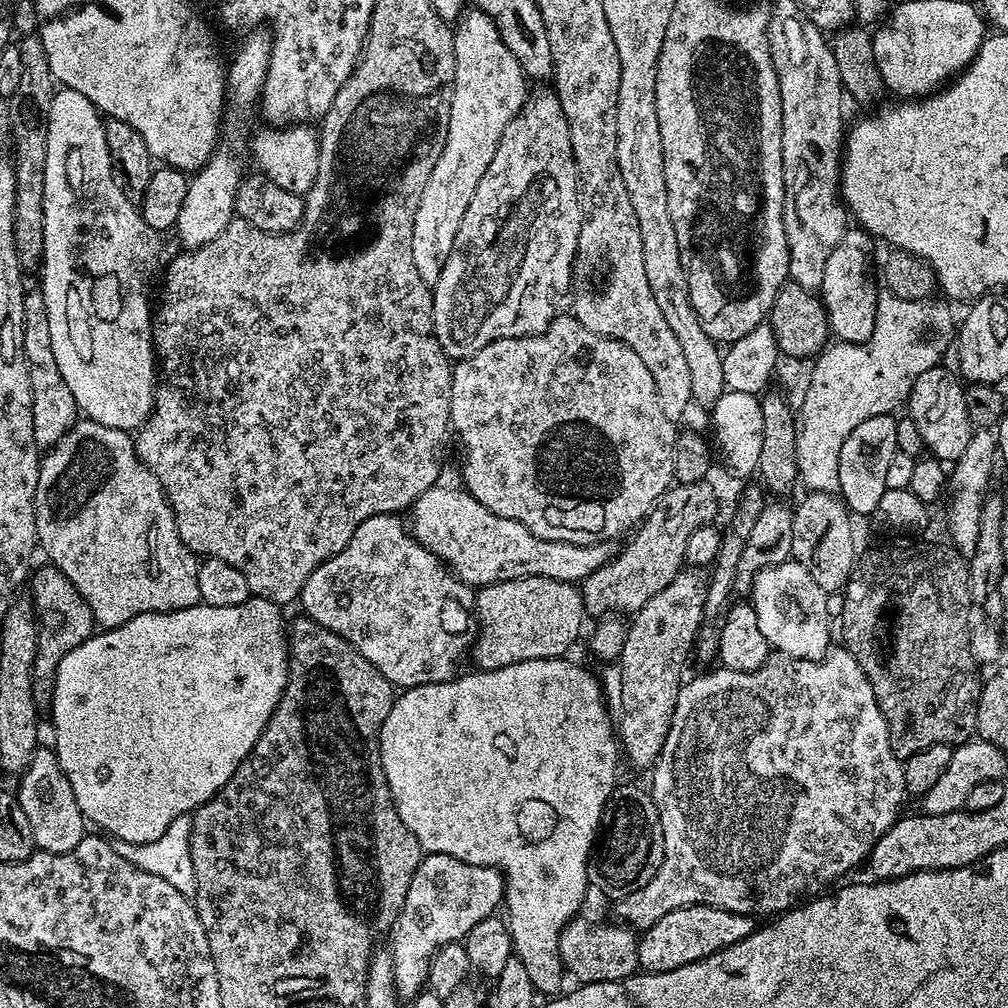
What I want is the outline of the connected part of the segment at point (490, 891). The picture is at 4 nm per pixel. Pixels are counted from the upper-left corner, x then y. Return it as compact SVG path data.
M437 852L425 855L418 870L414 870L414 878L410 878L406 902L390 933L397 997L411 1002L425 991L433 954L442 946L463 941L482 918L493 915L496 907L501 907L503 898L504 874L500 869L474 866Z

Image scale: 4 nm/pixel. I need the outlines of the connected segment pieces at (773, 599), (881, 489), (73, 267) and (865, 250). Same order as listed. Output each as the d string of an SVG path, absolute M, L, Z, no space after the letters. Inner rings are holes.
M794 558L764 568L757 574L750 593L751 606L758 614L758 626L766 637L769 649L775 650L781 656L793 656L799 660L821 660L833 647L834 620L833 617L832 620L828 617L830 608L828 600L830 600L829 595L814 578L810 578L810 570L806 570L806 566L802 566Z
M891 413L875 415L874 418L856 426L850 437L842 444L838 466L839 493L853 515L875 515L878 504L882 500L882 494L888 490L887 471L892 458L899 451L897 424L897 417Z
M61 87L55 93L50 105L49 133L46 134L44 222L42 263L44 285L42 285L42 291L46 298L46 314L50 314L50 346L54 346L54 358L58 361L58 370L62 370L62 378L66 378L66 386L70 386L70 394L74 394L77 409L87 419L98 422L102 426L110 426L131 433L148 421L148 415L151 414L154 403L154 389L158 383L158 372L154 367L154 349L152 347L154 312L150 304L148 308L147 292L148 279L155 274L156 263L160 260L161 233L144 221L139 207L134 203L133 197L122 187L121 181L114 171L112 155L106 146L106 130L102 114L92 105L90 98L86 98L86 94L78 94L78 90L70 90L66 87Z
M859 226L849 227L844 233L842 242L834 246L834 251L826 261L826 270L822 273L822 286L818 289L818 295L824 302L824 309L828 311L828 327L834 333L837 341L845 344L861 344L872 336L874 330L874 318L876 317L876 298L878 284L872 281L872 243L873 237Z

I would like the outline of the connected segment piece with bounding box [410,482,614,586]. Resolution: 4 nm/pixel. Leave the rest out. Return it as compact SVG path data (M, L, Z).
M437 482L413 502L410 515L410 531L417 542L444 561L462 583L473 586L527 576L583 582L614 556L613 545L608 542L571 544L538 538L522 522L486 510L463 486L443 488L443 483Z

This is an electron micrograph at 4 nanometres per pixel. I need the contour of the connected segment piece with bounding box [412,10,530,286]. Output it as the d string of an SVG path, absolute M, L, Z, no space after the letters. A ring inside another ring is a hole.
M465 11L462 19L455 25L452 41L456 65L452 83L448 137L442 154L434 166L434 174L430 174L430 182L426 182L426 190L422 190L422 202L418 202L418 210L414 216L414 242L412 243L414 266L418 266L418 274L422 274L422 282L426 282L429 286L434 286L438 282L442 268L446 266L446 258L458 234L458 226L462 226L462 214L466 214L466 206L470 206L470 198L474 198L474 190L478 190L478 182L482 174L486 174L486 166L490 166L490 158L494 158L496 147L506 126L519 114L524 101L530 95L530 84L518 58L508 49L506 42L500 37L500 31L496 28L495 22L485 12Z

